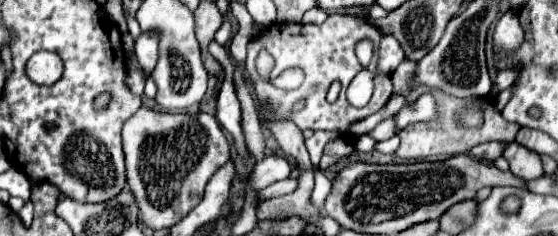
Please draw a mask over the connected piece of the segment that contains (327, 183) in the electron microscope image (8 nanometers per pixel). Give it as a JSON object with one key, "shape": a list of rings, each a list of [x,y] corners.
{"shape":[[[318,167],[316,168],[317,172],[315,173],[315,184],[311,195],[311,201],[317,208],[323,208],[326,197],[331,191],[332,183],[325,175],[323,175],[324,171]]]}

